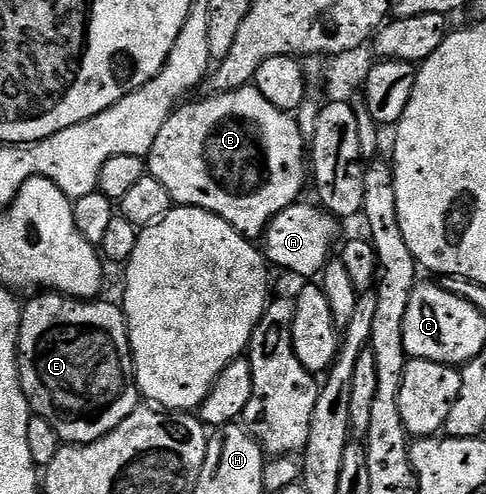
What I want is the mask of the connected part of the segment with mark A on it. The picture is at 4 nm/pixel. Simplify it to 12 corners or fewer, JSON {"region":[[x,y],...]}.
{"region":[[306,200],[264,235],[279,271],[310,280],[331,261],[339,219]]}

